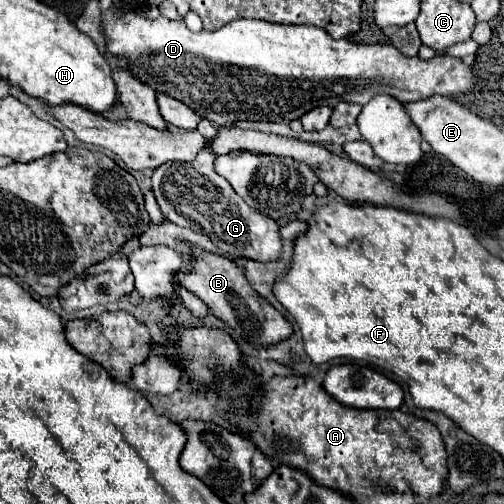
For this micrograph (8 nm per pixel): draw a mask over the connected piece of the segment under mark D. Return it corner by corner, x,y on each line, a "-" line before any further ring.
111,6
103,16
103,32
109,38
109,52
125,56
133,74
157,92
165,92
179,102
187,104
193,112
219,126
231,126
237,120
265,120
265,122
291,122
313,110
315,106
337,102
367,104
371,96
389,94
399,102
417,102
431,96
453,98
473,92
483,84
477,74
461,58
437,54
431,60
403,56
393,44
355,44
347,38
335,40
317,26
285,26
269,24
265,20
233,20
215,32
189,32
179,20
141,18
137,12

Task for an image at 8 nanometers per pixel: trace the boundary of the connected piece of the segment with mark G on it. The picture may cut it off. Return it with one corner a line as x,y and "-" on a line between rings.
201,150
185,168
171,168
171,162
159,166
153,172
153,194
161,212
177,226
209,236
209,240
229,256
245,256
261,262
277,258
281,252
279,226
269,216
249,208
235,190
229,188
227,180
215,174
213,160
215,156
209,150

